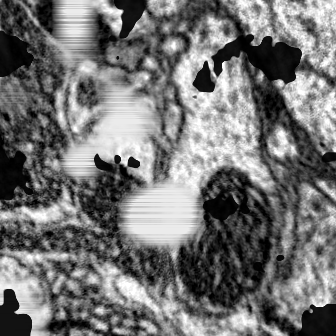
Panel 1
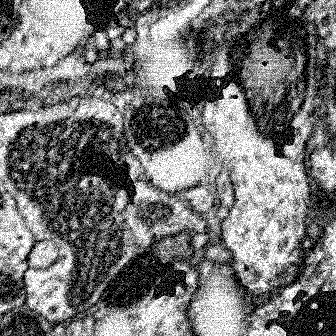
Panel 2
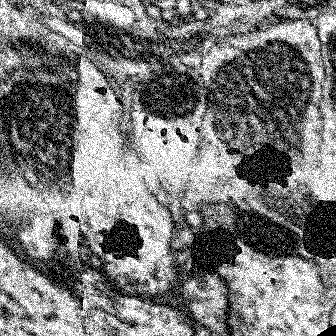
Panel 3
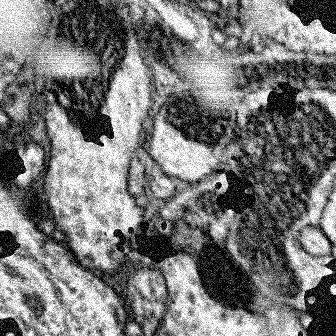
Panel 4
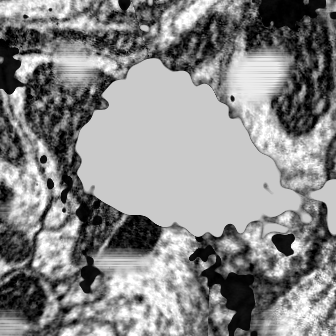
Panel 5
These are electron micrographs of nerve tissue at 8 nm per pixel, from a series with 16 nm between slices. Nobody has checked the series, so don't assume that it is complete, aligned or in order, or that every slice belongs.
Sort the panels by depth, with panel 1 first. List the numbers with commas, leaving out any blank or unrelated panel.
1, 4, 5, 2, 3

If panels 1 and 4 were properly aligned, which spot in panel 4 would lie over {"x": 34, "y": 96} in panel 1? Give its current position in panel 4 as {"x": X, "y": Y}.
{"x": 265, "y": 210}

